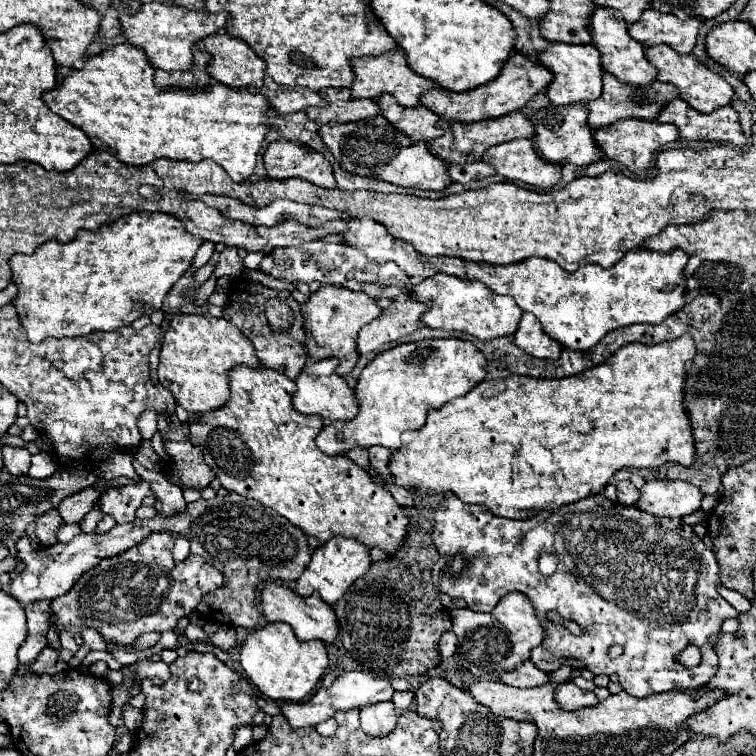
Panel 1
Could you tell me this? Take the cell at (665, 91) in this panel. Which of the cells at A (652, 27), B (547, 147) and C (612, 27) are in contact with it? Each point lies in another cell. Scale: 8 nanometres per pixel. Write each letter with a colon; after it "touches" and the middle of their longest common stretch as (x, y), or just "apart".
A: apart
B: touches (587, 118)
C: touches (627, 83)

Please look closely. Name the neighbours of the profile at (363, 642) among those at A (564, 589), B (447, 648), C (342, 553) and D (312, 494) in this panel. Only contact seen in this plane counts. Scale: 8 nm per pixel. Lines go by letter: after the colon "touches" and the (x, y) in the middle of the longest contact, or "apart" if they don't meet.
A: touches (434, 544)
B: touches (439, 644)
C: touches (351, 585)
D: touches (401, 545)

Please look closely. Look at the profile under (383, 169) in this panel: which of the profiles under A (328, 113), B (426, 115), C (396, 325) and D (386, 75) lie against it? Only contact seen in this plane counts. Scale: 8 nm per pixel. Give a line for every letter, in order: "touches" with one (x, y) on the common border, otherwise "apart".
A: touches (350, 122)
B: touches (402, 131)
C: apart
D: apart

